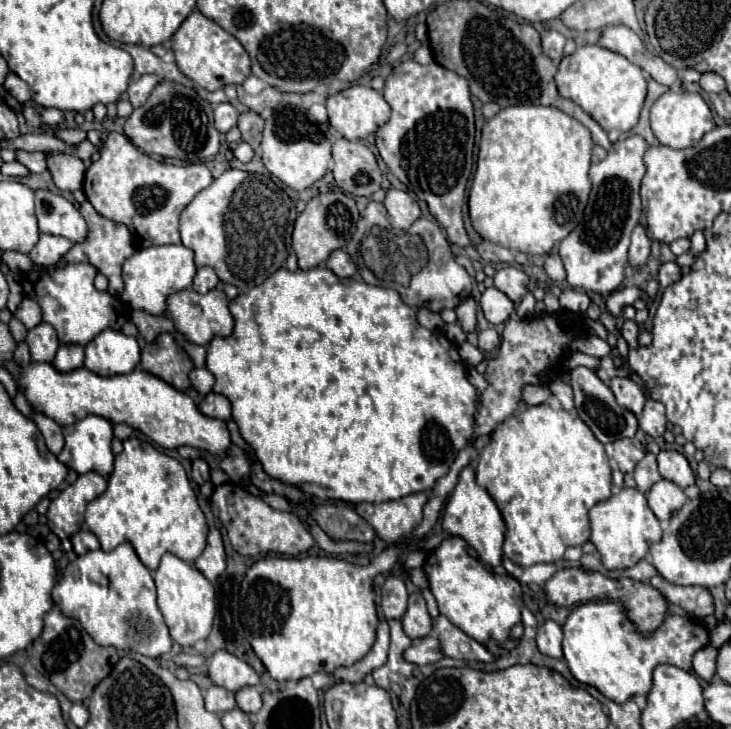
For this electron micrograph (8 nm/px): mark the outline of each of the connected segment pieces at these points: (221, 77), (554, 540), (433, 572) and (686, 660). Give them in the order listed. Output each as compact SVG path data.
M194 10L172 36L172 50L176 54L178 68L206 90L220 90L228 84L238 86L250 76L250 58L244 46L198 10Z
M538 404L538 406L530 406L526 408L520 416L512 416L508 420L502 422L500 430L492 434L490 444L482 450L480 454L480 462L476 468L476 482L488 490L488 494L494 498L498 510L502 512L502 518L506 522L506 540L504 540L504 556L510 558L514 564L518 566L532 566L532 564L540 564L540 562L558 562L562 560L562 554L568 546L582 546L588 538L590 538L590 524L588 524L588 510L600 502L600 500L608 500L610 498L610 490L612 490L612 472L610 472L610 464L608 464L608 456L604 452L604 444L598 442L594 438L594 434L590 434L590 428L578 418L572 416L566 410L552 410L550 406Z
M460 536L442 540L442 544L426 558L424 572L438 602L440 614L446 616L454 626L482 644L488 640L504 644L510 638L512 628L520 622L522 604L522 590L516 578L488 574L476 558L468 556L466 542Z
M618 602L580 604L570 612L562 630L564 630L564 642L562 642L564 658L568 662L572 676L582 684L590 684L598 688L608 700L618 702L618 704L628 702L636 694L646 696L652 688L652 672L660 664L672 664L682 670L692 670L692 656L710 642L710 630L702 620L692 618L692 616L676 616L676 614L668 614L664 622L650 636L644 636L642 632L638 632L632 620L628 620L626 608Z

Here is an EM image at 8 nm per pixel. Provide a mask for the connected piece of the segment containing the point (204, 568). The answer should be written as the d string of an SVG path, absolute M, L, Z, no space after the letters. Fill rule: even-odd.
M216 528L210 530L208 534L208 544L206 550L196 558L194 566L212 582L216 580L224 570L226 570L226 552L222 544L222 536Z

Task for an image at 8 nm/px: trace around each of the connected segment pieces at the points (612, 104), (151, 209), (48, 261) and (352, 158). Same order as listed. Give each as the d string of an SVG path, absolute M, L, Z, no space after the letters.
M598 44L582 46L574 54L564 56L558 66L556 86L564 98L574 100L606 132L618 130L620 134L630 132L638 124L638 116L646 98L646 78L642 70L624 56Z
M110 132L100 158L92 162L84 178L84 194L96 212L112 222L128 226L136 248L180 244L178 216L192 198L212 184L212 174L204 164L164 164L140 152L124 134Z
M40 234L38 244L34 250L28 254L34 264L38 266L52 266L56 264L68 250L72 248L72 242L62 236L50 236L50 234Z
M336 138L332 142L334 180L352 196L372 196L380 188L382 172L376 156L364 142Z

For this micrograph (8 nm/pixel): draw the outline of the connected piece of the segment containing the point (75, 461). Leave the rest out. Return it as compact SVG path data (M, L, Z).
M86 416L70 426L62 428L64 438L66 438L66 446L64 450L58 454L58 460L76 470L78 474L86 474L86 472L98 472L100 476L108 478L114 470L114 452L112 452L112 422L102 418L102 416Z

